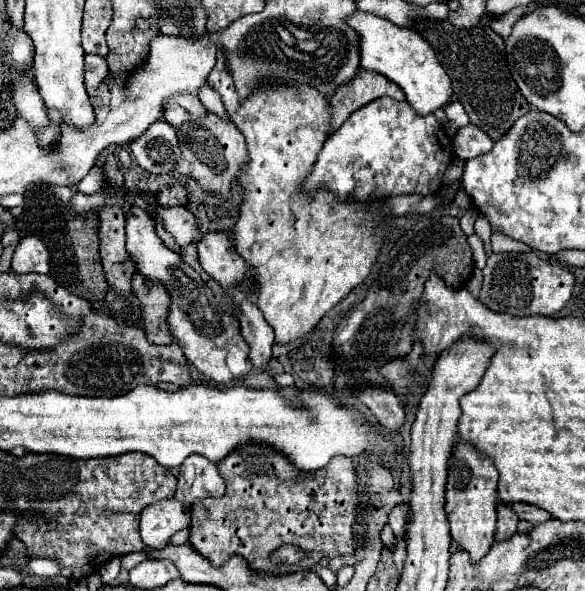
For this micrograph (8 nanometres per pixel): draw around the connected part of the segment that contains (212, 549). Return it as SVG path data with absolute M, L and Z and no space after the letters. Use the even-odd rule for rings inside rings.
M244 445L232 451L218 463L218 471L226 481L226 495L222 499L198 499L192 505L192 523L190 523L190 545L206 557L212 567L220 567L228 561L228 557L240 555L248 561L248 567L254 573L272 575L270 571L286 569L286 573L296 571L312 571L322 557L346 555L354 553L358 547L354 541L352 525L360 513L360 497L358 497L358 479L356 479L356 463L348 457L334 457L324 469L310 473L302 473L290 465L286 457L272 451L266 445ZM280 545L300 545L306 549L306 557L296 565L274 565L270 563L270 549L278 549Z

